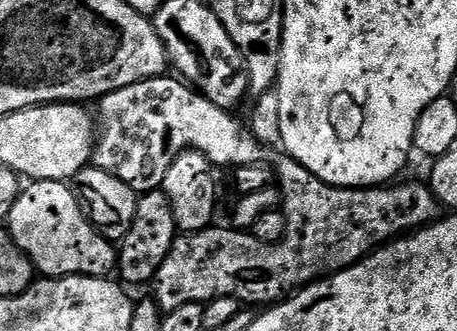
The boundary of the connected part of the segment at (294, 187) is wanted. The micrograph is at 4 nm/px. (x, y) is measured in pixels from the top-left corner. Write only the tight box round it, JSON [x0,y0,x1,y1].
[152,154,440,313]

